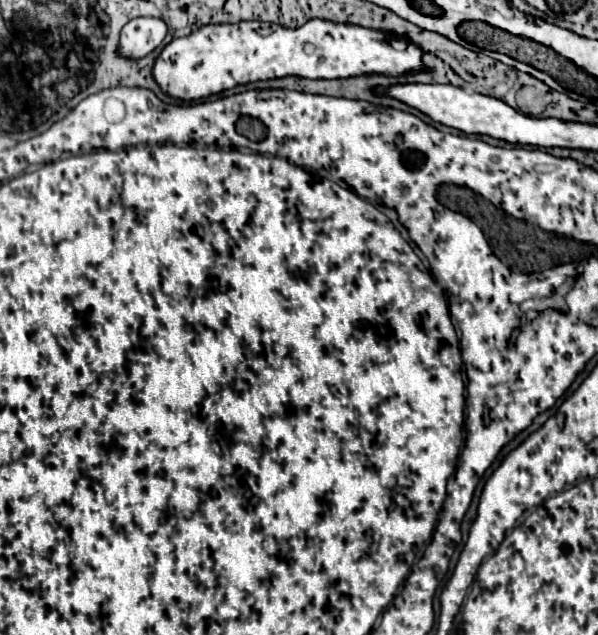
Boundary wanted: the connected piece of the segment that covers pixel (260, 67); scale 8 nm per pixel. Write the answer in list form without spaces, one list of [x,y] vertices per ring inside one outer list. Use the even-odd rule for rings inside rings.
[[[312,19],[298,29],[286,29],[286,27],[280,27],[274,23],[262,23],[262,21],[242,21],[236,25],[204,25],[192,35],[172,39],[154,61],[152,75],[166,95],[174,99],[182,99],[182,101],[194,101],[194,99],[216,95],[220,91],[232,89],[242,83],[278,79],[286,75],[298,75],[298,77],[310,77],[310,79],[344,79],[344,77],[354,77],[354,75],[364,75],[364,73],[398,75],[398,73],[406,73],[414,69],[422,69],[422,53],[418,53],[418,47],[412,43],[408,43],[404,51],[396,51],[390,45],[388,35],[380,31],[364,29],[358,25]]]

